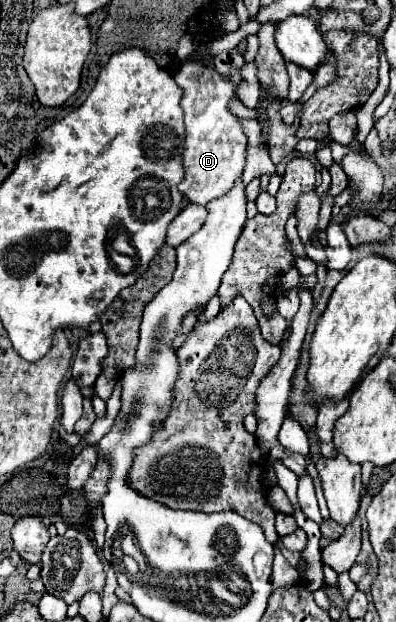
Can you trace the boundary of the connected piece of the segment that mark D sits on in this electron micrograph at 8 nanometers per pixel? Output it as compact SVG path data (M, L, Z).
M197 60L185 62L175 72L175 82L183 88L181 108L185 112L185 180L181 182L181 192L195 204L207 204L223 194L227 194L235 182L243 176L247 164L247 136L241 126L241 118L229 110L233 98L239 96L243 86L243 76L233 68L223 76L215 66L201 64Z

